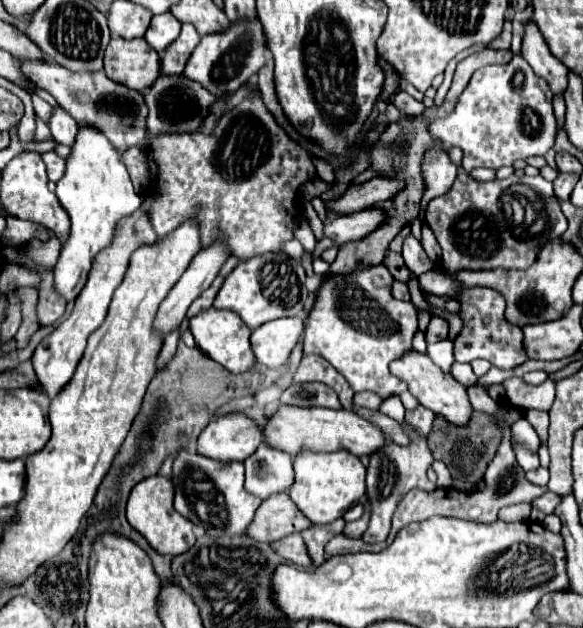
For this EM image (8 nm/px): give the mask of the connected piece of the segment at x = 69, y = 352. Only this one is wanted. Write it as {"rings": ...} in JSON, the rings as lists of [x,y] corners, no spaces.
{"rings":[[[140,209],[128,217],[128,221],[124,221],[124,229],[120,229],[120,237],[116,237],[116,241],[112,241],[112,245],[108,249],[104,249],[104,253],[100,253],[100,257],[94,261],[92,265],[92,273],[88,277],[86,287],[82,289],[80,297],[76,299],[74,311],[72,315],[62,321],[34,351],[32,357],[32,365],[36,371],[36,377],[42,385],[42,389],[46,391],[46,395],[50,399],[54,399],[64,385],[72,379],[78,361],[82,359],[82,353],[86,349],[86,339],[90,333],[94,333],[106,319],[108,313],[108,305],[112,299],[114,289],[122,283],[122,277],[128,269],[128,261],[130,255],[134,253],[136,247],[140,247],[140,241],[156,241],[156,233],[152,233],[152,227],[148,225],[148,217],[144,217],[144,213],[140,213]]]}

